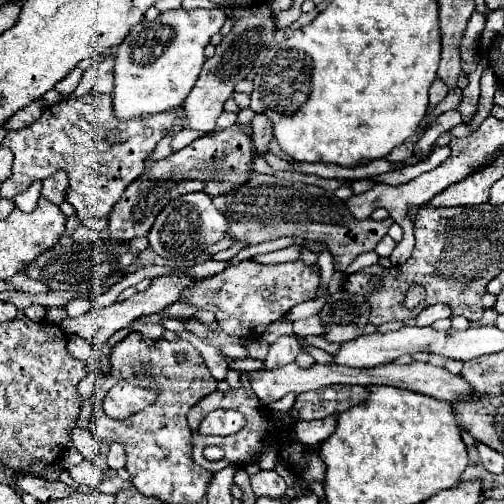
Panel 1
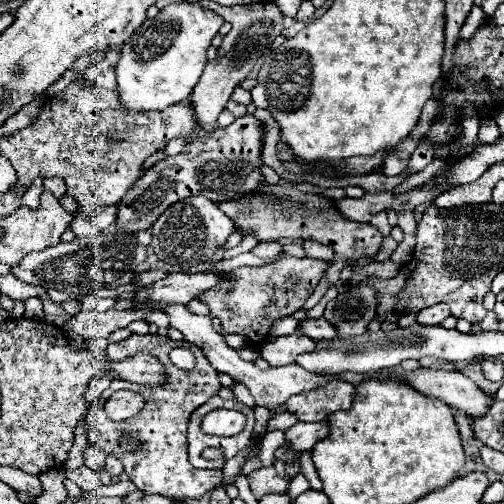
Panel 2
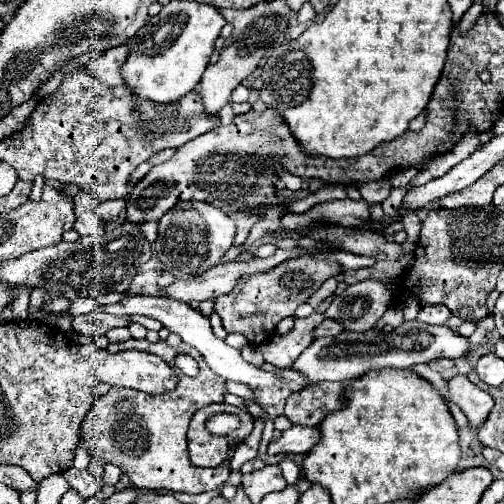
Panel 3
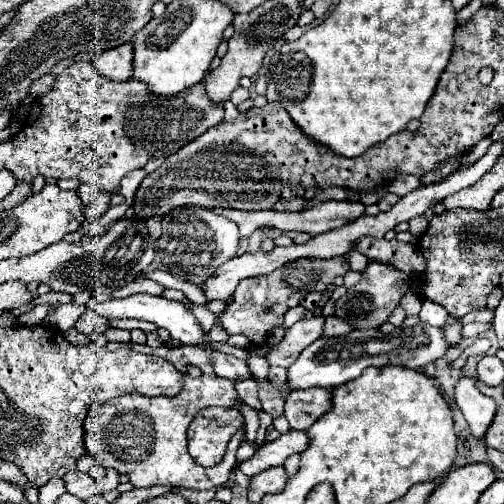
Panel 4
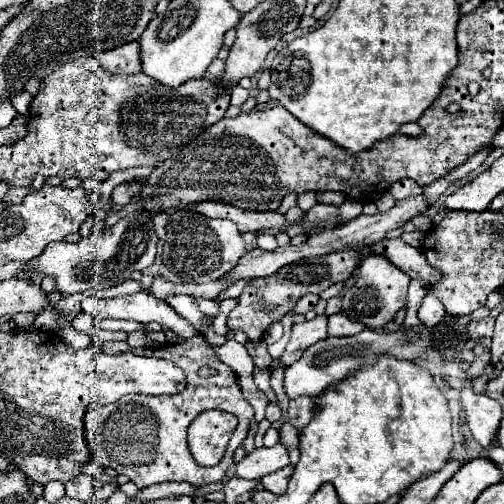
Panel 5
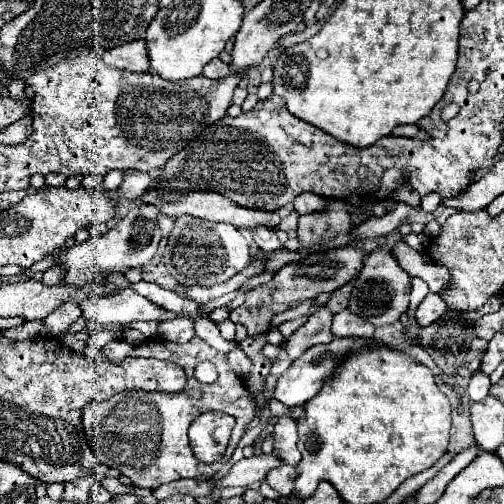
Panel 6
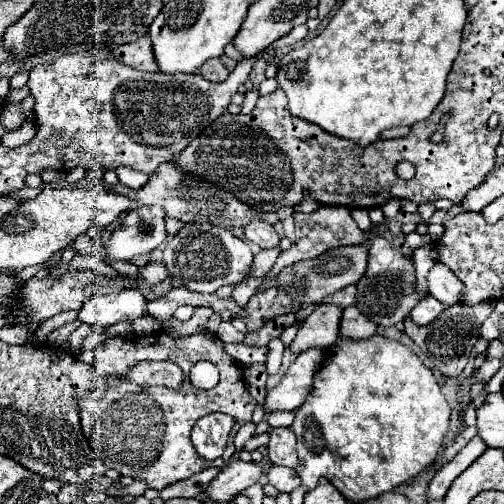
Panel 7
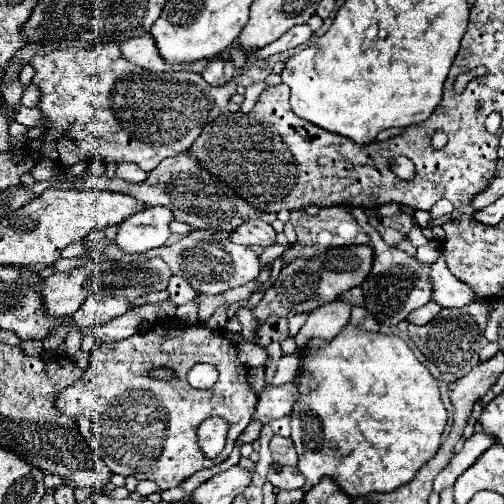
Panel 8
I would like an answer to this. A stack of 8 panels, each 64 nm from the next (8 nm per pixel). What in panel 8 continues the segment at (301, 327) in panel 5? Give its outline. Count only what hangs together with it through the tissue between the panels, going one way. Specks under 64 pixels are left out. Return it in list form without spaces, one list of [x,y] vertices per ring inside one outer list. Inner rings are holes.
[[[336,300],[332,304],[326,304],[324,308],[316,308],[316,312],[310,312],[306,324],[300,328],[296,336],[298,350],[304,348],[304,344],[310,338],[332,340],[348,324],[350,312],[352,312],[352,304],[344,300]]]

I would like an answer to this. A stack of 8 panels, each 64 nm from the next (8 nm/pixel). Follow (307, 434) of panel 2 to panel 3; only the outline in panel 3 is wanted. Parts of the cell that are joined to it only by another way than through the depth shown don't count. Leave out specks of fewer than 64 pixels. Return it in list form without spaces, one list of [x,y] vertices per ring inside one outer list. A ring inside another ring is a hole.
[[[292,426],[290,430],[282,432],[278,440],[272,440],[268,444],[268,454],[278,456],[278,454],[306,454],[312,444],[320,440],[318,426]]]

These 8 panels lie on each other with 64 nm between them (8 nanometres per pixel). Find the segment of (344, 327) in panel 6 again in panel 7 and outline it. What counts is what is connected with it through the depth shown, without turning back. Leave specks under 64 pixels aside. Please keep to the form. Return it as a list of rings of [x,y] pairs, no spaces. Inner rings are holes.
[[[350,306],[344,310],[342,316],[342,324],[340,324],[340,334],[342,336],[350,336],[354,340],[364,340],[376,334],[376,324],[372,324],[372,320],[368,320],[356,306]]]

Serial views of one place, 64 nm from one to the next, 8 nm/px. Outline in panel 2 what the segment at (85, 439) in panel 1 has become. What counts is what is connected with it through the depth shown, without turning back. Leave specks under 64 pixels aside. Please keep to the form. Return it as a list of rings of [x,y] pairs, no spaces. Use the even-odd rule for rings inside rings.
[[[88,444],[86,450],[84,450],[84,458],[86,458],[86,466],[90,466],[92,470],[100,472],[100,470],[104,468],[104,458],[106,458],[106,456],[104,456],[104,452],[98,450],[96,446]]]

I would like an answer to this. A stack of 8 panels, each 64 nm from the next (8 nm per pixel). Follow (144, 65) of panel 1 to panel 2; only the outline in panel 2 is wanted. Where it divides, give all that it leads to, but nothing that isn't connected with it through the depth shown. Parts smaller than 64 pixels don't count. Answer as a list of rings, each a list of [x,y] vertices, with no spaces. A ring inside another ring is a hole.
[[[190,2],[172,4],[162,8],[156,18],[148,18],[122,46],[122,56],[116,66],[120,102],[134,110],[164,110],[188,100],[208,62],[206,52],[210,42],[222,24],[222,16]]]

